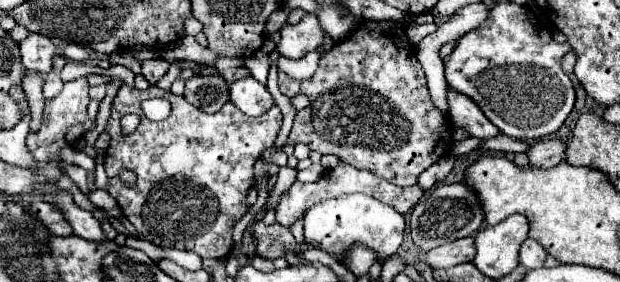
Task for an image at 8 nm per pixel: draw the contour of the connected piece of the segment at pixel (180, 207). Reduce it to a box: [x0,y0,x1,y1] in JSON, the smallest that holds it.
[106,86,282,258]

